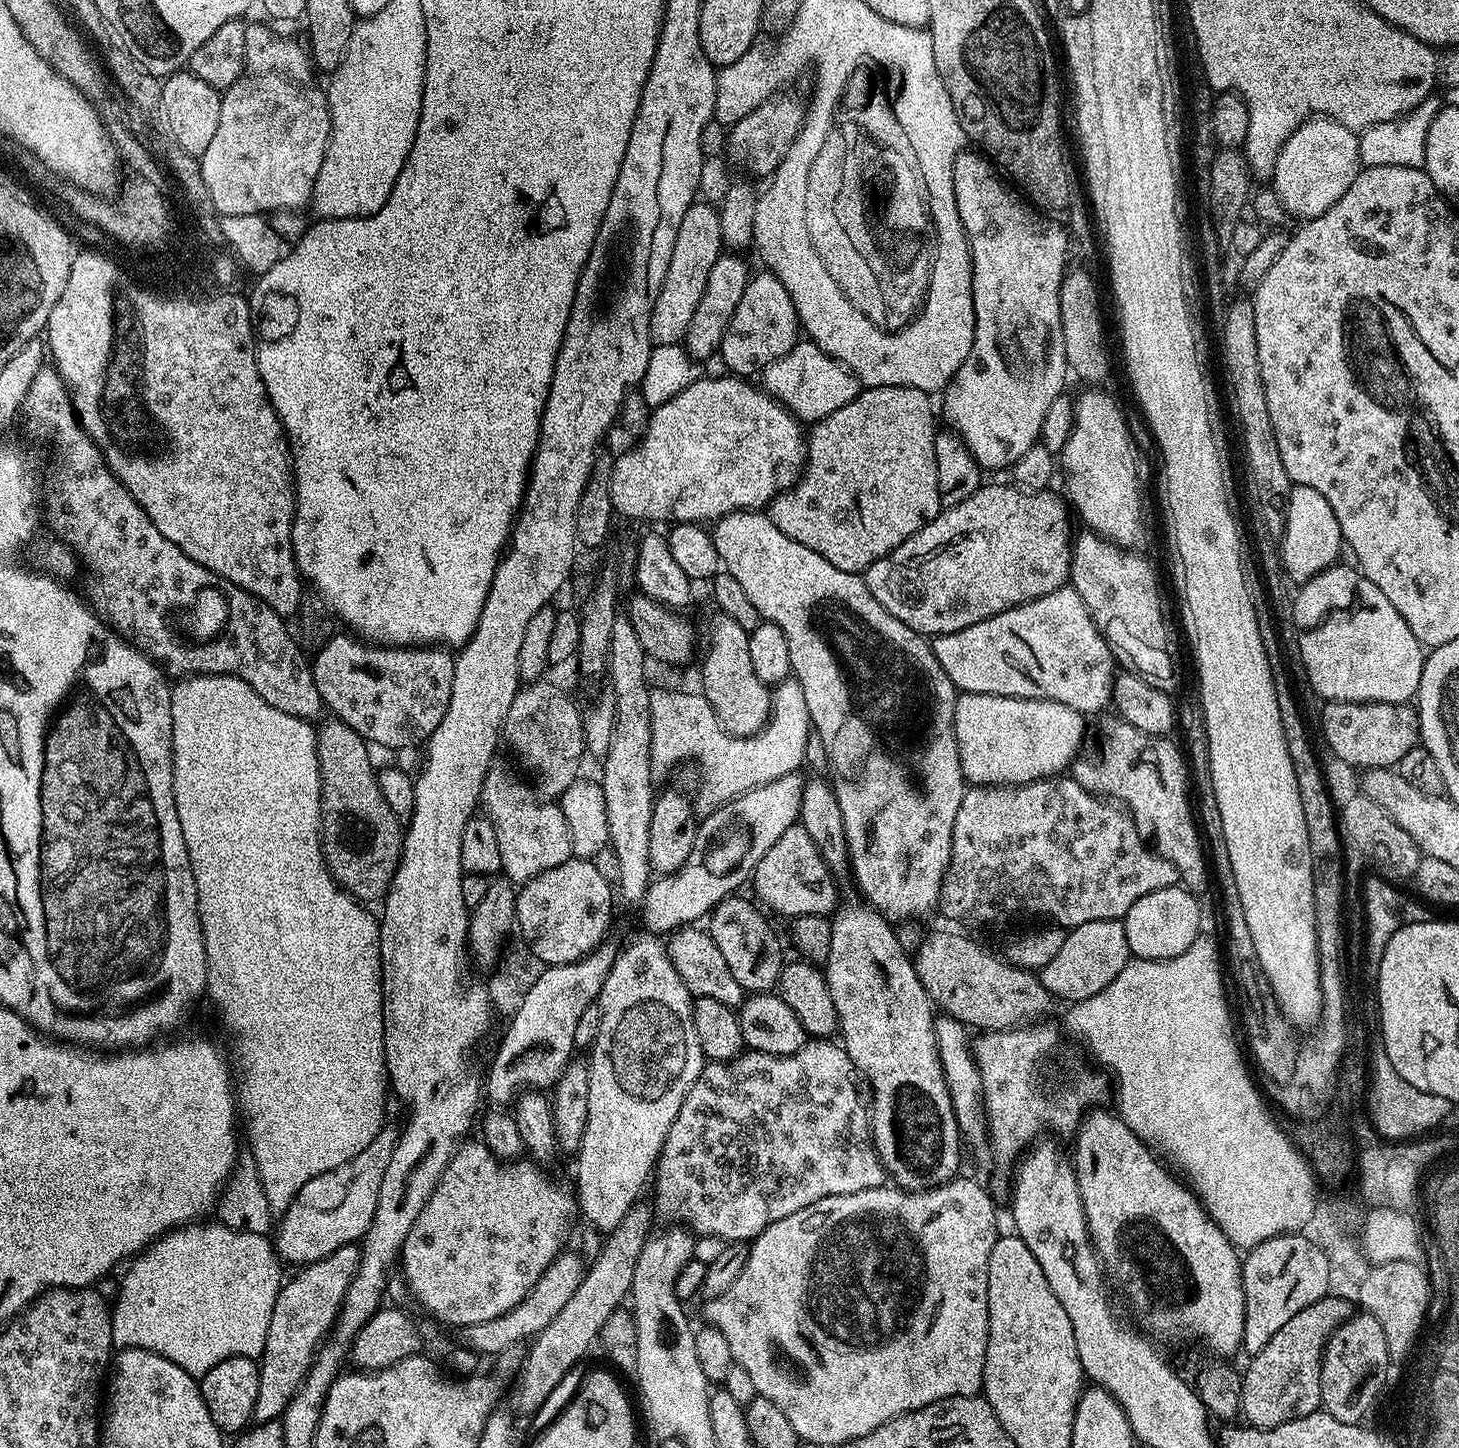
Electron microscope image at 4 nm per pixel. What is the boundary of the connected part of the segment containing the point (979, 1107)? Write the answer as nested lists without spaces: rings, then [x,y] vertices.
[[[940,1014],[935,1017],[936,1045],[942,1062],[942,1074],[946,1086],[950,1090],[950,1102],[954,1106],[954,1118],[958,1122],[960,1138],[965,1149],[972,1151],[972,1156],[978,1163],[989,1163],[990,1145],[988,1142],[988,1116],[984,1112],[984,1091],[982,1078],[972,1054],[972,1044],[969,1029],[962,1021],[954,1017]]]

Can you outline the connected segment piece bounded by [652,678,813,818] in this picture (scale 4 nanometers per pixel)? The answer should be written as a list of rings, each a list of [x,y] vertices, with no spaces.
[[[789,678],[771,689],[772,708],[768,711],[768,722],[752,736],[732,736],[718,722],[714,706],[699,691],[671,692],[668,688],[655,689],[652,692],[652,766],[657,773],[680,764],[683,760],[697,760],[704,781],[700,784],[700,793],[694,796],[694,811],[703,818],[718,810],[723,804],[731,802],[748,791],[754,791],[763,784],[791,772],[799,773],[806,754],[806,738],[813,731],[810,709],[806,707],[806,698],[802,694],[800,681]]]

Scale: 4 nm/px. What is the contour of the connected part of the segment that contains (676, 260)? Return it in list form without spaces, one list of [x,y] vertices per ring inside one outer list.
[[[701,202],[691,204],[682,217],[678,238],[674,238],[670,266],[666,270],[662,290],[654,302],[650,318],[652,339],[657,345],[680,344],[683,341],[684,335],[690,330],[690,322],[694,319],[694,310],[698,310],[698,302],[702,302],[710,270],[714,270],[714,262],[718,262],[722,254],[723,243],[719,211],[713,205],[711,208]]]

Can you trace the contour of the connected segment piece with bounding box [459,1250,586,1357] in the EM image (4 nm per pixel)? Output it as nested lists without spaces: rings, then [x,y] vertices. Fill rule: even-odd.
[[[561,1251],[560,1255],[554,1258],[554,1262],[550,1262],[550,1266],[546,1266],[546,1270],[542,1274],[542,1278],[538,1278],[534,1290],[530,1290],[530,1294],[526,1294],[526,1298],[522,1298],[522,1302],[518,1302],[518,1306],[514,1306],[514,1310],[506,1310],[506,1314],[502,1314],[498,1318],[490,1318],[490,1322],[463,1325],[459,1329],[460,1336],[464,1339],[461,1340],[463,1347],[471,1349],[481,1357],[483,1355],[496,1356],[499,1352],[514,1347],[515,1344],[522,1343],[521,1345],[523,1345],[525,1342],[531,1341],[542,1330],[546,1330],[546,1326],[550,1326],[550,1322],[554,1322],[554,1318],[562,1311],[562,1306],[566,1306],[566,1302],[570,1302],[574,1290],[578,1290],[578,1286],[584,1281],[585,1257],[579,1251],[576,1251],[577,1253],[568,1251]]]

